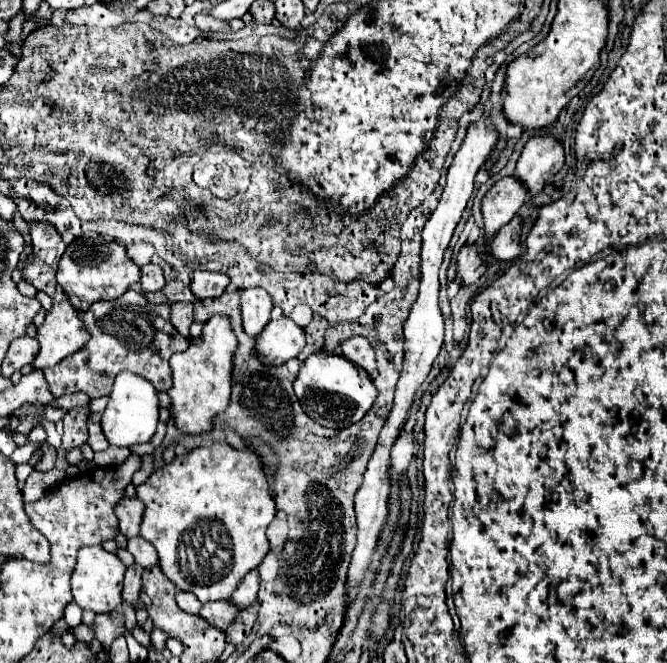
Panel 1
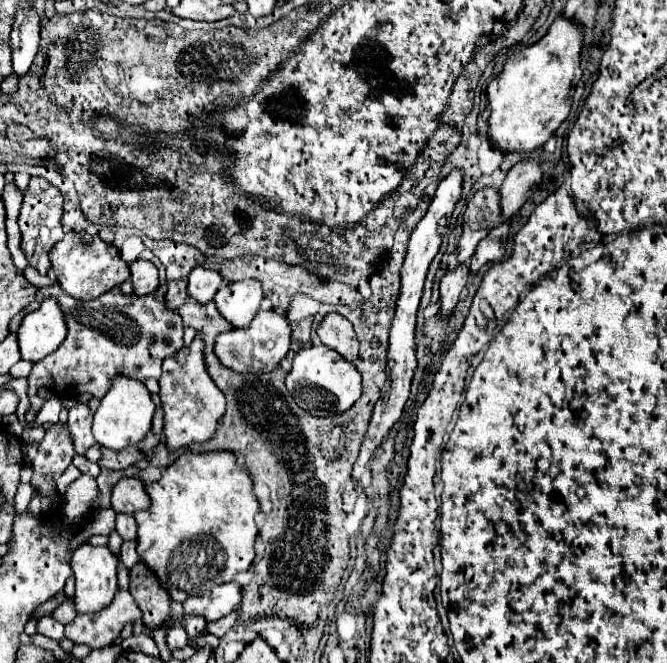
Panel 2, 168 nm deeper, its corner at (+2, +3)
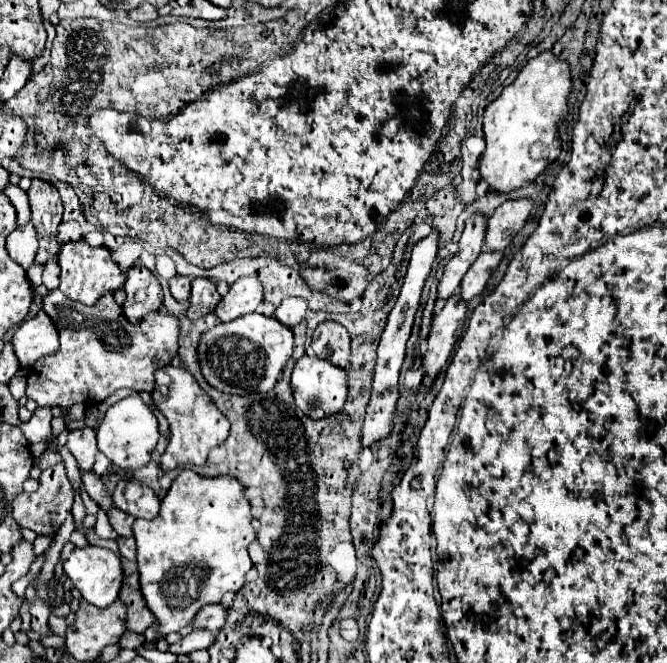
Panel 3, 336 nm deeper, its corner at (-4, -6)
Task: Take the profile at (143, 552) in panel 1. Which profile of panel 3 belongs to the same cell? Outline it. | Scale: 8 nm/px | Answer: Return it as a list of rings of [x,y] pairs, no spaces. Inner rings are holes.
[[[111,505],[111,509],[109,509],[109,523],[111,523],[111,527],[121,535],[121,537],[131,537],[133,535],[133,531],[131,531],[131,527],[133,527],[133,517],[131,515],[127,515],[125,511],[119,511],[115,505]]]

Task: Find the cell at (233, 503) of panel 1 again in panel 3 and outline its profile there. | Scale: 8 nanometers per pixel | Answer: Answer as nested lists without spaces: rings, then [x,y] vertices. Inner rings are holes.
[[[183,469],[181,475],[173,481],[169,493],[161,501],[161,511],[155,519],[135,519],[133,535],[137,541],[141,595],[157,619],[157,637],[177,633],[193,621],[203,605],[219,603],[225,593],[237,593],[243,587],[245,575],[253,565],[247,553],[249,543],[255,539],[251,521],[251,505],[243,495],[243,485],[235,477],[207,479],[193,473],[191,469]]]

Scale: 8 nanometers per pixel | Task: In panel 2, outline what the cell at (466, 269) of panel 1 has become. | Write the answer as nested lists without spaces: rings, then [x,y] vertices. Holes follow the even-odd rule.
[[[457,266],[445,272],[445,276],[441,278],[441,312],[443,314],[453,312],[467,284],[467,278],[469,278],[467,266]]]

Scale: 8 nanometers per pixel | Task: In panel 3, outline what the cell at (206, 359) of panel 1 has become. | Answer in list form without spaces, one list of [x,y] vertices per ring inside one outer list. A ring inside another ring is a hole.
[[[167,365],[159,369],[155,373],[155,391],[151,397],[159,411],[167,417],[171,435],[171,441],[159,459],[161,469],[167,473],[179,465],[205,465],[209,451],[221,445],[229,435],[227,417],[215,407],[211,397],[197,385],[193,375],[183,367]]]

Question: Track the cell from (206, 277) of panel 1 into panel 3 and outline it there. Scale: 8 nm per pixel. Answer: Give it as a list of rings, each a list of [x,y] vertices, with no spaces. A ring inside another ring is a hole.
[[[193,279],[191,281],[191,299],[187,307],[189,319],[199,319],[207,313],[211,313],[217,303],[221,301],[221,295],[217,293],[215,285],[209,279]]]

